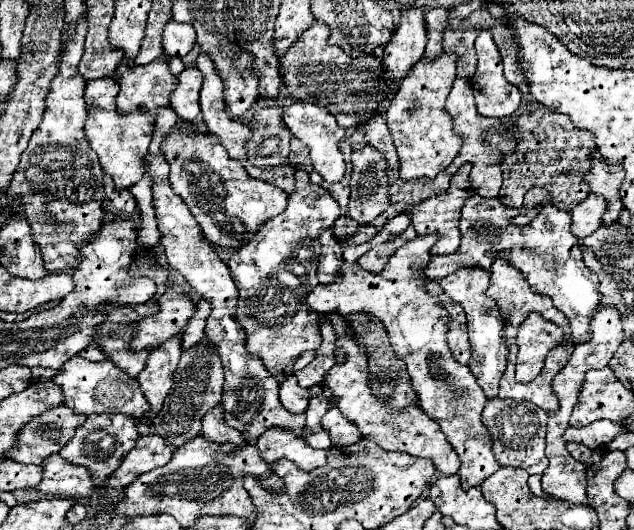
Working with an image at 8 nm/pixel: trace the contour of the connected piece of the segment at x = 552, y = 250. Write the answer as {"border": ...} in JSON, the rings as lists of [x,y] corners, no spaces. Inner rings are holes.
{"border":[[[533,188],[525,194],[523,208],[507,208],[497,198],[483,198],[473,194],[461,208],[461,246],[455,254],[433,256],[431,264],[425,268],[425,276],[429,280],[443,280],[447,274],[455,272],[463,266],[481,266],[485,270],[491,268],[495,256],[507,258],[517,270],[523,272],[533,292],[547,294],[555,308],[559,308],[571,324],[571,342],[587,342],[589,340],[589,322],[591,316],[599,310],[599,280],[597,276],[583,264],[579,240],[571,234],[571,214],[555,208],[551,204],[549,192],[543,188]],[[543,204],[541,214],[533,220],[533,224],[517,228],[509,220],[519,212],[527,212],[529,208]]]}

